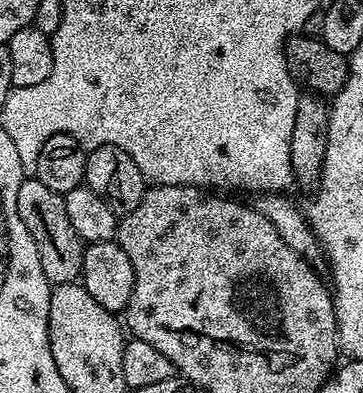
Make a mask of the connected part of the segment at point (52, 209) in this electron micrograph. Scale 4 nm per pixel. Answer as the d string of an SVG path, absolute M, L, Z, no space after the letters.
M25 178L18 186L18 218L22 218L22 226L30 230L30 238L34 238L34 246L38 246L38 258L42 258L42 270L48 283L53 286L77 283L81 279L86 245L78 230L70 226L63 195L42 186L40 180Z

